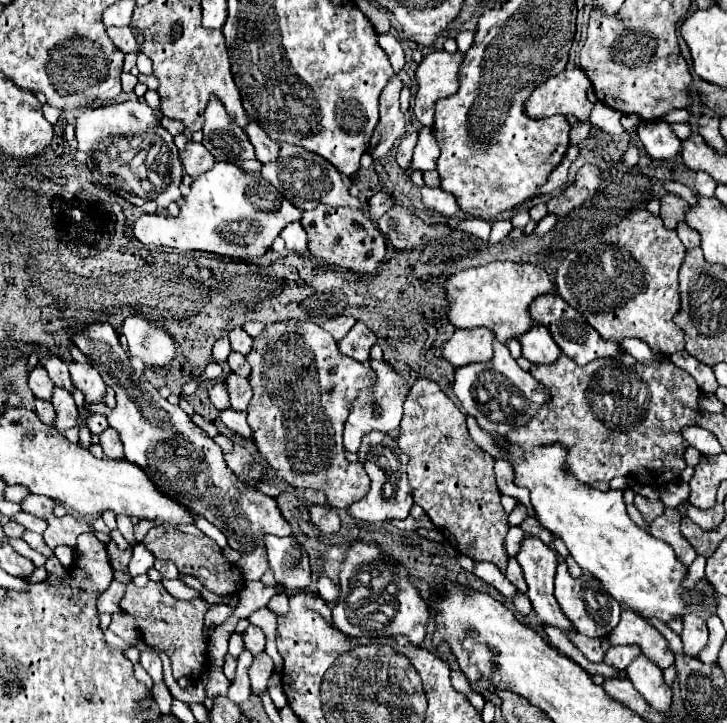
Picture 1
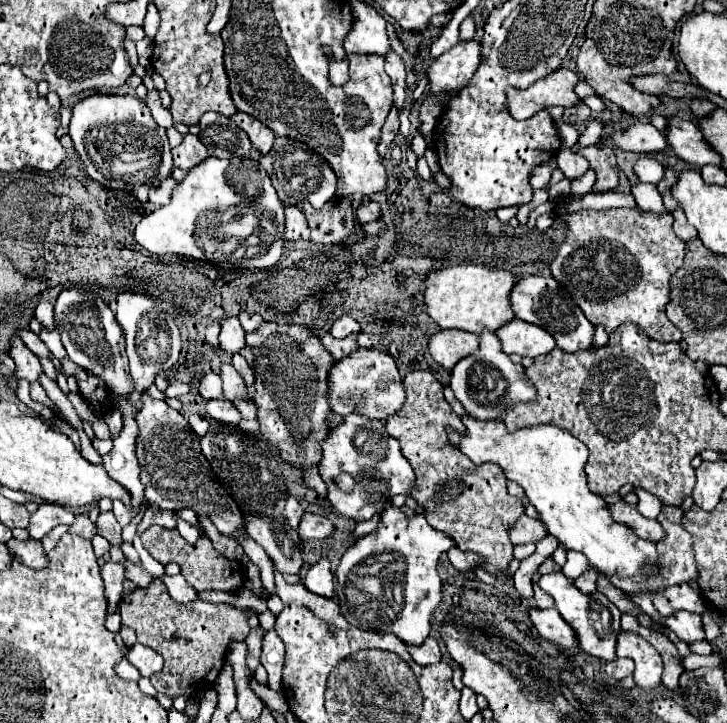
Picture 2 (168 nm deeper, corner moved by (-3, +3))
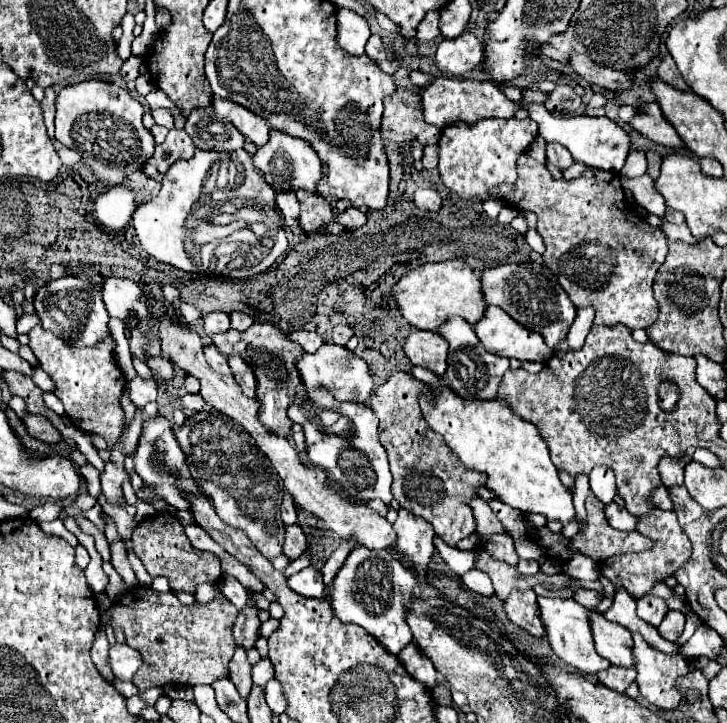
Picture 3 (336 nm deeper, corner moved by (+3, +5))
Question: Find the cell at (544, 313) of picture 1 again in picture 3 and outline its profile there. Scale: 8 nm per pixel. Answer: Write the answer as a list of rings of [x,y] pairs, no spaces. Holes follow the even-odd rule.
[[[528,261],[518,265],[496,265],[484,269],[480,279],[486,305],[504,309],[522,327],[540,333],[548,347],[556,347],[568,335],[568,329],[576,317],[576,309],[556,281],[554,273],[544,263]]]

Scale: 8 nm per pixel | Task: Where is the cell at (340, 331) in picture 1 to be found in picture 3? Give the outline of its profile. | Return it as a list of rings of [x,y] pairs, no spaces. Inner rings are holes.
[[[336,325],[332,331],[332,343],[336,345],[346,345],[346,341],[354,335],[354,331],[348,325]]]

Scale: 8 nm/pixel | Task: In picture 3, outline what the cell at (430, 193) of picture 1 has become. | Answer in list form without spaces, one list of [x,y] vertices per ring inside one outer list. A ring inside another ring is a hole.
[[[416,189],[412,201],[422,211],[440,211],[440,195],[434,189]]]

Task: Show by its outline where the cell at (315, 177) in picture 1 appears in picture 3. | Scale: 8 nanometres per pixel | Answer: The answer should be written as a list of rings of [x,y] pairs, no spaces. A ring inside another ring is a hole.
[[[270,129],[270,139],[264,147],[256,151],[254,163],[264,173],[266,183],[274,191],[288,191],[288,189],[298,189],[298,187],[314,191],[316,181],[322,177],[322,163],[316,151],[310,147],[310,143],[306,143],[304,139],[292,137],[284,131],[278,131],[278,129]]]

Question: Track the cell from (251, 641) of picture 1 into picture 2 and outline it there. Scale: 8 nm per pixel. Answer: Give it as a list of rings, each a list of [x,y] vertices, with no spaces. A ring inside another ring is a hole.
[[[274,629],[266,631],[262,637],[262,665],[268,674],[268,687],[274,691],[282,689],[282,663],[284,663],[284,643]]]

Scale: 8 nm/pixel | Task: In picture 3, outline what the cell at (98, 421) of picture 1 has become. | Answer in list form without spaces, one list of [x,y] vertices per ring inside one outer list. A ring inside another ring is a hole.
[[[32,365],[32,381],[42,389],[42,391],[50,391],[52,393],[52,389],[54,389],[54,383],[50,381],[50,375],[42,369],[42,367],[38,367],[38,365]]]

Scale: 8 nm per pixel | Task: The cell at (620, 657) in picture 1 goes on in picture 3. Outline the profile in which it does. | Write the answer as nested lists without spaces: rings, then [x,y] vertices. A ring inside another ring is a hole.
[[[612,665],[598,673],[598,681],[602,685],[606,685],[608,689],[614,689],[614,691],[620,691],[620,693],[624,693],[628,689],[628,685],[634,683],[634,679],[636,679],[636,671],[628,669],[628,667]]]

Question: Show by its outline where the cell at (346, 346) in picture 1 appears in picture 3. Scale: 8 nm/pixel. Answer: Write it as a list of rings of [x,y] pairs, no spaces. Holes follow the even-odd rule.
[[[292,331],[288,337],[290,337],[294,343],[298,343],[304,353],[314,353],[314,351],[318,351],[318,347],[324,343],[318,333],[308,333],[308,331]]]

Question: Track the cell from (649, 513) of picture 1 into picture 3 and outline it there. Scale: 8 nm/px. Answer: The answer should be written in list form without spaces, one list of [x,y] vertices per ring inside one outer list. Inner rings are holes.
[[[594,493],[586,495],[586,511],[588,511],[588,521],[584,531],[574,535],[572,539],[560,535],[560,541],[568,545],[570,553],[582,553],[594,559],[596,563],[602,563],[612,555],[646,551],[652,547],[652,541],[640,535],[638,531],[626,533],[612,529],[604,517],[604,503],[596,499]]]

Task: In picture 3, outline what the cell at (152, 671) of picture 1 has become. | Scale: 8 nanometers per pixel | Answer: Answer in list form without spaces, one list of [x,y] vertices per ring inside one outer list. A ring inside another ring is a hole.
[[[116,643],[116,645],[110,645],[108,649],[108,663],[116,679],[130,681],[138,671],[138,667],[142,665],[142,657],[136,649]]]

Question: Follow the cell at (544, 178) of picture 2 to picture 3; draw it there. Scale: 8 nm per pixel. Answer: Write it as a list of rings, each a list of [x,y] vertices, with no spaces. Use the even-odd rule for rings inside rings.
[[[526,153],[518,157],[518,179],[514,185],[494,187],[490,197],[500,195],[508,205],[518,211],[532,211],[538,215],[538,233],[546,243],[544,263],[556,275],[562,289],[568,293],[574,305],[592,305],[596,309],[594,323],[616,327],[624,325],[628,329],[648,329],[658,319],[658,303],[652,295],[652,281],[656,277],[658,267],[664,263],[668,245],[662,229],[650,227],[642,217],[634,215],[632,209],[624,201],[624,193],[620,191],[618,173],[602,171],[602,169],[586,169],[586,173],[578,179],[564,181],[554,179],[546,165],[530,159]]]

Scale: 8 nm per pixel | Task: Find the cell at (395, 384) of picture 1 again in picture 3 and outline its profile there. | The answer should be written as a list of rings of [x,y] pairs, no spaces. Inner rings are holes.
[[[324,343],[316,353],[308,355],[304,353],[302,359],[298,359],[296,363],[298,373],[302,375],[302,381],[308,389],[316,389],[316,387],[326,387],[338,401],[354,401],[354,403],[366,403],[374,383],[372,383],[372,375],[368,371],[368,365],[356,357],[354,353],[350,353],[346,347],[334,345],[334,343]]]

